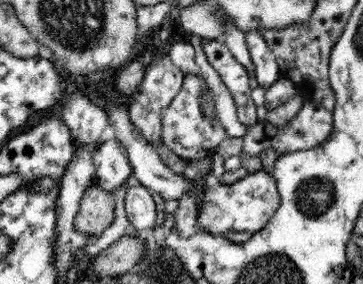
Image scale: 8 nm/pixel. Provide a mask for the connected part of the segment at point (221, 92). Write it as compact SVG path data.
M189 33L189 39L190 44L196 49L196 64L199 68L199 74L210 87L209 96L214 101L216 116L218 116L222 126L226 129L227 135L243 138L252 126L240 123L230 91L220 79L216 70L210 65L206 55L204 55L201 42L203 38L195 33Z

